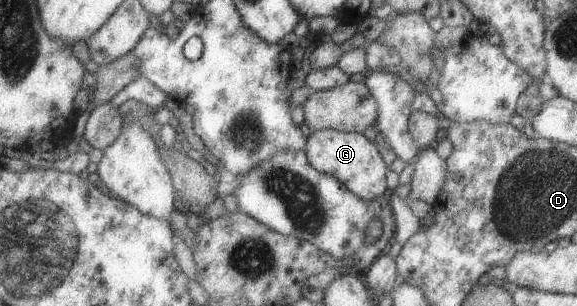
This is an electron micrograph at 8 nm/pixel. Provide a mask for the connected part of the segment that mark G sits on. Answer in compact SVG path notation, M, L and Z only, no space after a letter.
M328 128L314 130L305 140L304 153L308 163L317 172L341 181L350 192L362 200L373 200L388 193L384 178L387 165L384 164L374 142L370 142L361 133Z

